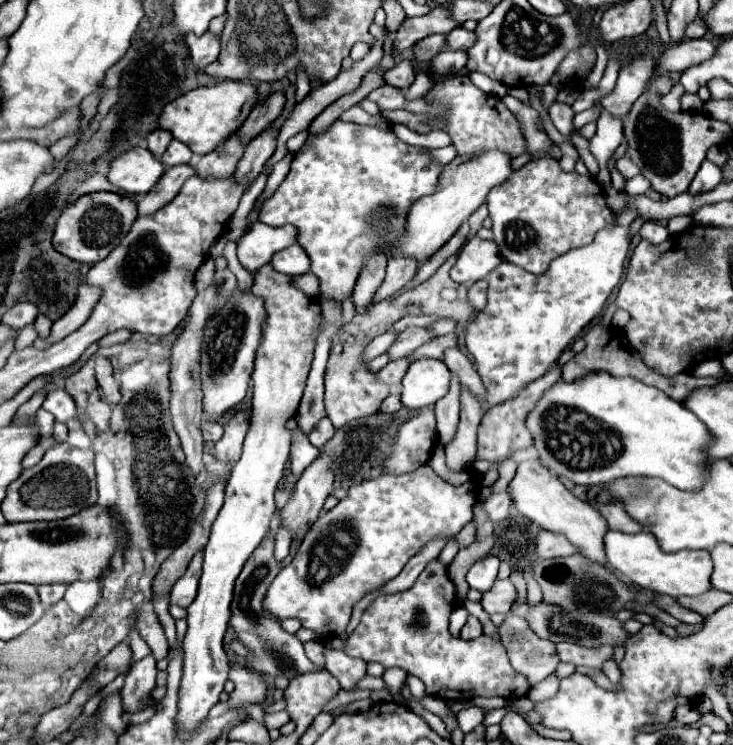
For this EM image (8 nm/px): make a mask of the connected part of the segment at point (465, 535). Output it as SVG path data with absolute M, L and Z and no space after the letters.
M468 522L468 526L464 526L464 528L456 534L456 540L458 540L460 548L470 546L470 544L476 540L476 526L474 526L474 522Z

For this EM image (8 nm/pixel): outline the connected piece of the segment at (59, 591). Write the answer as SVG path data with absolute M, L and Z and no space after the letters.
M46 584L46 586L38 586L38 594L40 594L40 600L42 604L46 606L52 606L56 602L62 600L64 596L64 584Z

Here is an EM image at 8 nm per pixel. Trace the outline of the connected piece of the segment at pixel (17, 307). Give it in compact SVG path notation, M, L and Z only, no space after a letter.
M20 302L20 304L14 304L2 318L2 322L14 330L22 330L24 326L30 326L34 324L38 316L38 310L36 306L32 306L30 302Z

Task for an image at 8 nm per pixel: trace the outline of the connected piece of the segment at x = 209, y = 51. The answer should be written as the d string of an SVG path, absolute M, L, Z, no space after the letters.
M204 32L202 36L188 34L186 44L190 50L190 58L198 68L206 68L220 54L220 34L212 34L212 32Z

